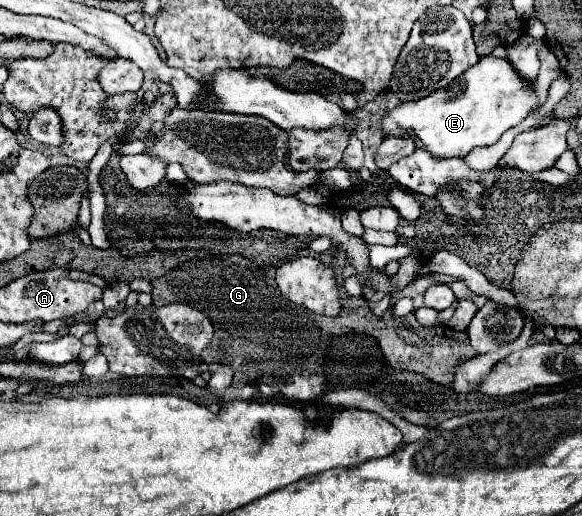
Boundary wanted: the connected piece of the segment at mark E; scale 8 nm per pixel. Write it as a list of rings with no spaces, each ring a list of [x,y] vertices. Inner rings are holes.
[[[487,55],[453,79],[449,87],[387,111],[383,131],[385,135],[413,137],[417,147],[431,151],[435,157],[465,157],[473,147],[497,143],[507,129],[519,125],[537,107],[539,97],[535,83],[521,77],[511,61]]]

